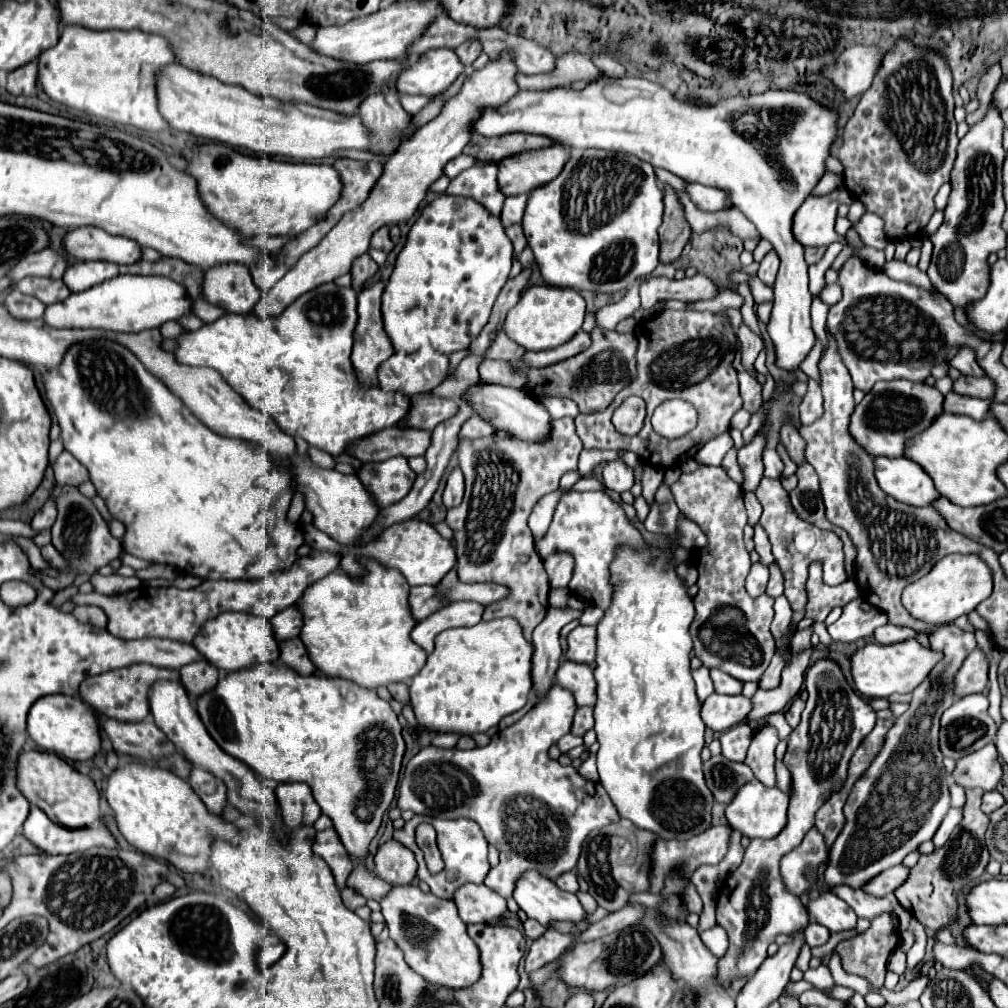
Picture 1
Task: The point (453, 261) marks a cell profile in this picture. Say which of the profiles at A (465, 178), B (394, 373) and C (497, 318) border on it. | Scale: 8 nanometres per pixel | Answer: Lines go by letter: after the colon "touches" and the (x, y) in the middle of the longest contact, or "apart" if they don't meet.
A: touches (474, 201)
B: touches (421, 348)
C: touches (489, 315)

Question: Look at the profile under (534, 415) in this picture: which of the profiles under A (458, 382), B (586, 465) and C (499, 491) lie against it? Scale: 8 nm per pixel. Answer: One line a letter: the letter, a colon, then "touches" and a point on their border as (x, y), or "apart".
A: touches (468, 387)
B: apart
C: touches (528, 441)

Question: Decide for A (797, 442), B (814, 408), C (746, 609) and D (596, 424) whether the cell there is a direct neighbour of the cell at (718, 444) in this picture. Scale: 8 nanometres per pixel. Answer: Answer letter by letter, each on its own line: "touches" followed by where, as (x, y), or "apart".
A: apart
B: apart
C: touches (710, 465)
D: touches (708, 441)

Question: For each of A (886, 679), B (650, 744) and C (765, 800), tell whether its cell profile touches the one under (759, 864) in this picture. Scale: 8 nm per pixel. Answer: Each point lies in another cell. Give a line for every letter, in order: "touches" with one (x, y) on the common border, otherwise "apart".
A: touches (861, 694)
B: apart
C: touches (784, 824)

